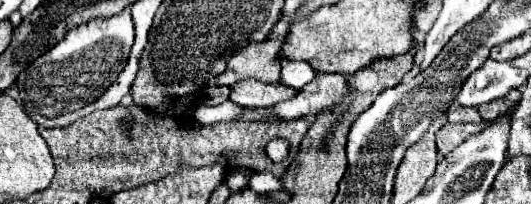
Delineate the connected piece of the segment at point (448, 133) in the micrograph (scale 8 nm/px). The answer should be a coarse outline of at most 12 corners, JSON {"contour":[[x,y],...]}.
{"contour":[[490,122],[450,124],[436,132],[436,150],[442,156],[468,136],[480,134]]}

